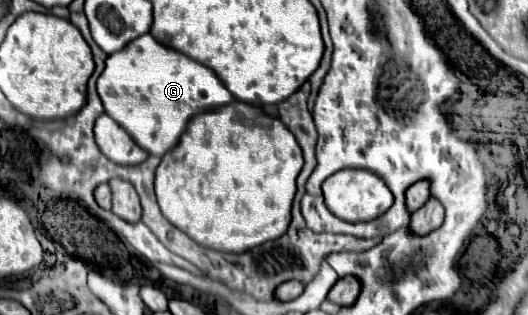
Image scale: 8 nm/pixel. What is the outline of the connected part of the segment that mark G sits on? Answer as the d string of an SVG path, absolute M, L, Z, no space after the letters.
M150 33L140 35L122 51L108 55L106 67L98 77L98 95L106 115L110 115L136 145L156 157L162 157L178 143L190 117L234 101L234 95L226 91L210 67L158 43Z

